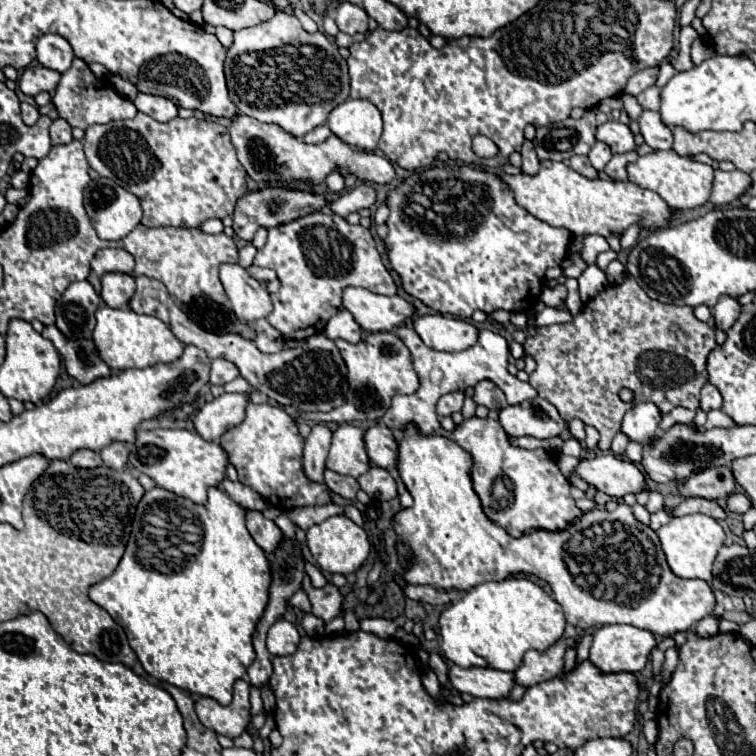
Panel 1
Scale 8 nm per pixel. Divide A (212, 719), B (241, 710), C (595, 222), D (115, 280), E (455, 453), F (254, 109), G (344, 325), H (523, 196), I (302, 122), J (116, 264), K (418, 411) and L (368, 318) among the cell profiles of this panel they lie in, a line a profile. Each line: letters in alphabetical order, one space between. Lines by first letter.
A B
C H
D
E
F I
G
J
K
L

